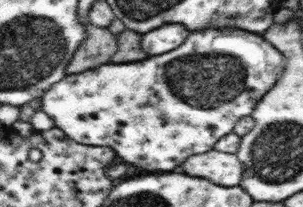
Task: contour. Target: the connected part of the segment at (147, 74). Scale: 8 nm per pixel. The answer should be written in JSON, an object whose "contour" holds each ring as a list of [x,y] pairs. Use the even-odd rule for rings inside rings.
{"contour":[[[210,28],[208,31],[196,31],[190,33],[188,41],[184,41],[180,47],[164,53],[164,55],[148,56],[144,60],[133,63],[108,63],[80,74],[64,76],[60,81],[52,84],[48,91],[41,97],[42,111],[52,117],[52,122],[57,129],[60,129],[69,139],[76,143],[88,144],[89,146],[110,147],[116,152],[117,161],[127,163],[132,167],[140,167],[144,171],[172,171],[182,161],[191,155],[206,153],[214,149],[215,144],[233,132],[233,128],[240,118],[249,116],[254,111],[260,98],[272,89],[276,80],[286,67],[284,55],[270,42],[263,39],[262,35],[234,28]]]}

